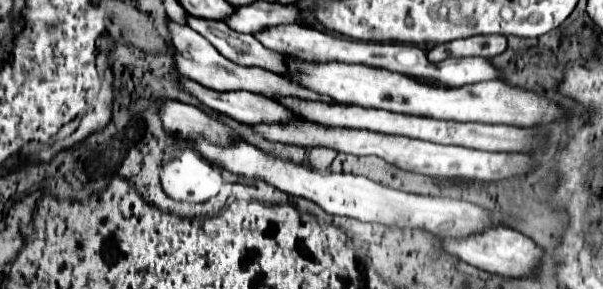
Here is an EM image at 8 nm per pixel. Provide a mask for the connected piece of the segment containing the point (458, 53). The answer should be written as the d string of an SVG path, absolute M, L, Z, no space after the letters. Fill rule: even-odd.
M481 34L481 36L473 36L465 40L437 44L427 52L427 56L431 62L439 62L449 56L453 58L463 58L463 56L493 58L497 54L503 54L505 48L507 48L507 38L503 34Z

